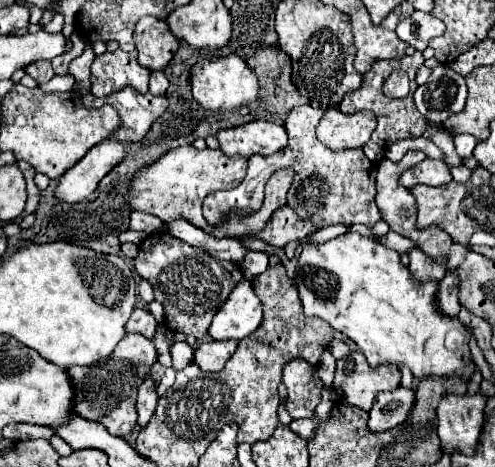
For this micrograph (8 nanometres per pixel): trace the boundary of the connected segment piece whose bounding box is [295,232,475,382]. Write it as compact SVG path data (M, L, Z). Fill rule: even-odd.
M349 232L323 244L303 244L297 260L295 284L305 316L317 316L325 320L333 330L339 330L341 334L351 338L361 348L361 352L373 368L383 362L391 362L397 366L409 366L411 372L421 378L445 378L451 374L461 376L465 382L471 378L475 364L467 348L469 334L457 318L447 318L437 312L437 282L413 282L409 270L401 264L399 254L395 250L381 246L373 238L363 238L355 232Z

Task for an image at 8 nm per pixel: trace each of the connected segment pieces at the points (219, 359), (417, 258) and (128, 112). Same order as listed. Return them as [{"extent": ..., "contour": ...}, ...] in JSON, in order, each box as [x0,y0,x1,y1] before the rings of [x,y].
[{"extent":[193,340,237,372],"contour":[[[223,340],[223,342],[203,342],[193,356],[193,362],[205,370],[205,372],[219,372],[227,360],[231,358],[231,354],[235,352],[237,342],[235,340]]]},{"extent":[409,248,447,282],"contour":[[[417,248],[409,252],[409,268],[411,268],[411,276],[415,276],[415,280],[419,282],[441,280],[447,274],[447,270],[441,264],[435,264],[423,250]]]},{"extent":[83,88,167,142],"contour":[[[123,88],[119,92],[113,92],[107,98],[95,98],[93,94],[87,94],[83,98],[83,104],[87,108],[99,108],[105,102],[113,104],[119,110],[123,126],[115,134],[119,142],[139,142],[151,128],[151,124],[165,112],[167,98],[165,96],[153,96],[153,94],[139,94],[133,88]]]}]

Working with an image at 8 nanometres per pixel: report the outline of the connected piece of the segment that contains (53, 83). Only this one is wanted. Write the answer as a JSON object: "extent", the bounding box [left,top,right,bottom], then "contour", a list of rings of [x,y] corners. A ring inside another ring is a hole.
{"extent":[39,74,73,92],"contour":[[[69,74],[53,76],[49,82],[39,84],[39,88],[43,92],[69,92],[73,88],[73,76],[69,76]]]}

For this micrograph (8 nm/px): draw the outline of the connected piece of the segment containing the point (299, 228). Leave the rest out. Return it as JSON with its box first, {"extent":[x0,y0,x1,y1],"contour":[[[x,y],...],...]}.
{"extent":[253,206,317,248],"contour":[[[283,206],[271,216],[267,226],[253,236],[261,238],[263,242],[267,242],[271,246],[283,248],[287,242],[299,242],[315,232],[317,232],[317,228],[311,228],[311,224],[307,224],[307,220],[299,220],[299,216],[295,216],[293,208]]]}

